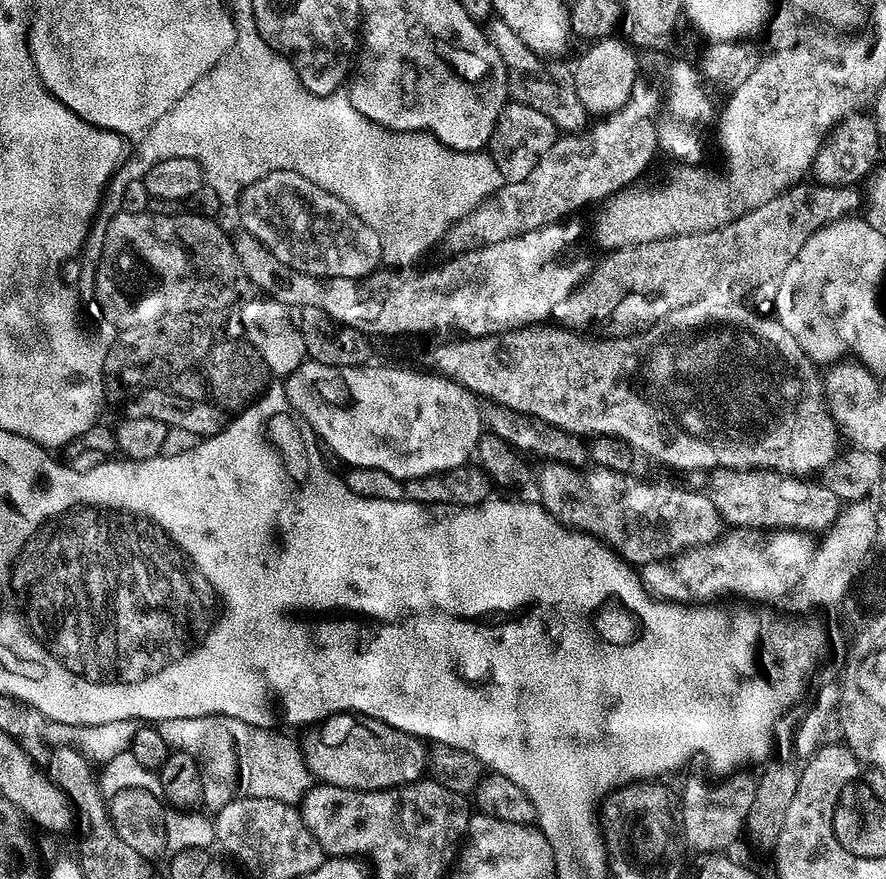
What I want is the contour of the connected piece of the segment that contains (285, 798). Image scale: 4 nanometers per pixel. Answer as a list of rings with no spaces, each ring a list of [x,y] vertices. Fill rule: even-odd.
[[[203,716],[202,718],[174,718],[159,721],[158,729],[169,749],[185,752],[200,766],[204,781],[203,807],[215,810],[226,806],[238,795],[236,783],[240,780],[240,760],[244,760],[245,796],[265,796],[281,800],[284,804],[299,805],[310,787],[310,773],[301,759],[297,745],[279,740],[276,734],[268,734],[264,740],[264,752],[252,748],[249,729],[242,722],[229,716]]]

